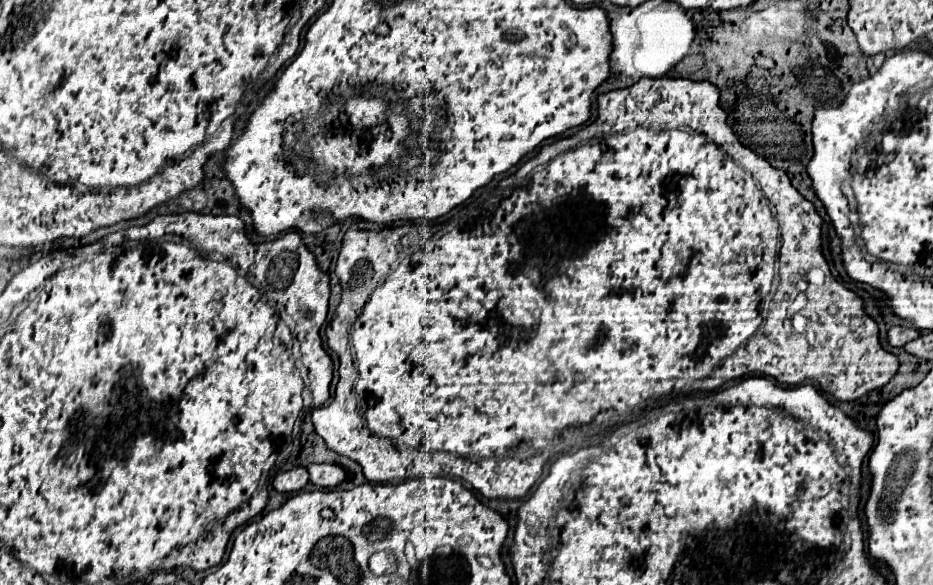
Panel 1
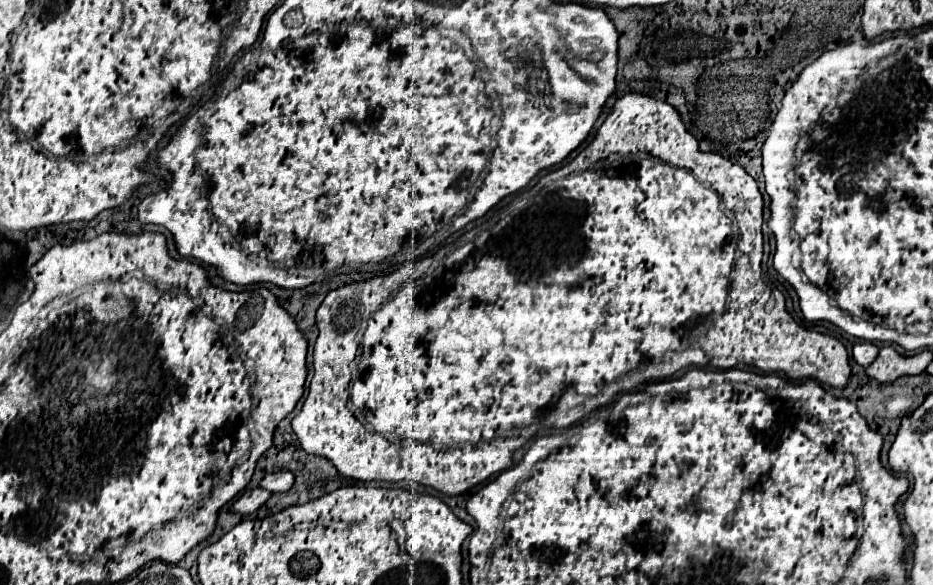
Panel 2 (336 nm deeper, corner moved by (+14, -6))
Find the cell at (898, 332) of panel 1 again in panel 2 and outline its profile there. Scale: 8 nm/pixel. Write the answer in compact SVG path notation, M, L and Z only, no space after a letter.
M858 342L858 344L854 344L854 350L852 350L852 358L864 368L874 362L876 354L878 354L878 348L870 342Z

